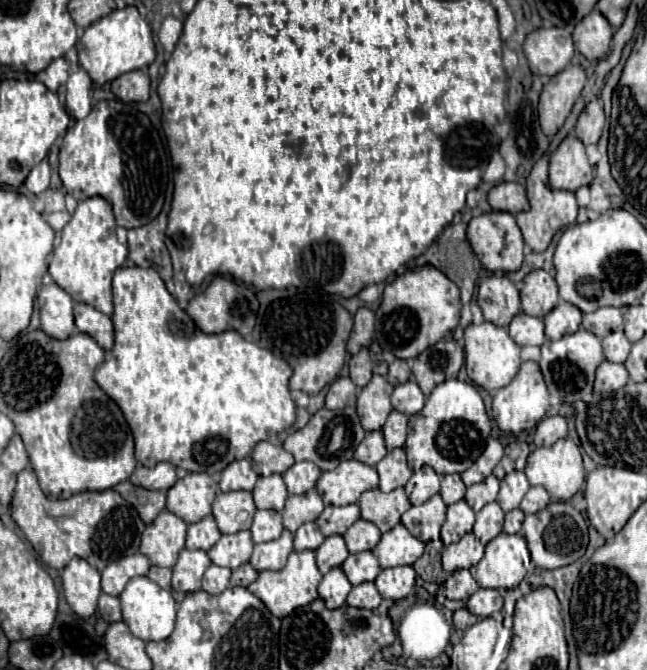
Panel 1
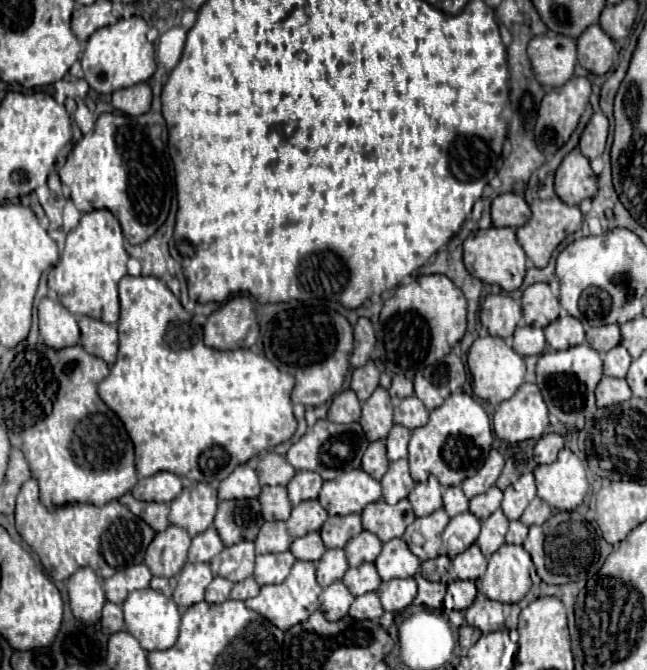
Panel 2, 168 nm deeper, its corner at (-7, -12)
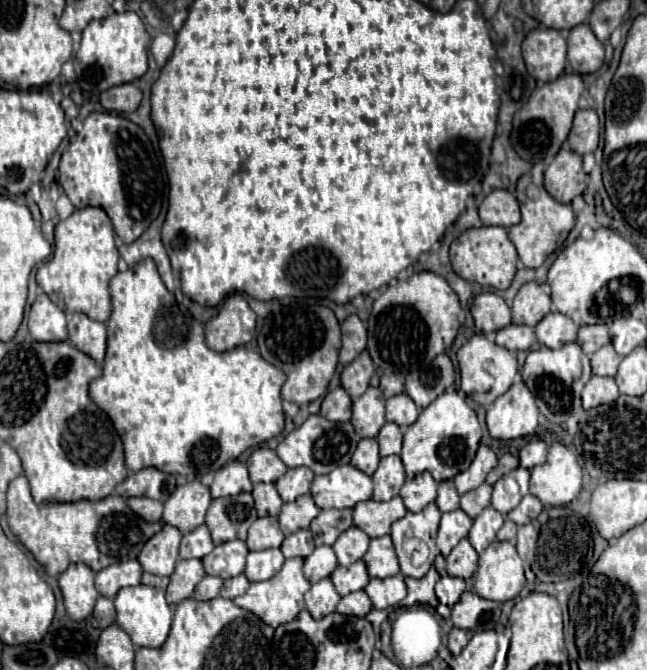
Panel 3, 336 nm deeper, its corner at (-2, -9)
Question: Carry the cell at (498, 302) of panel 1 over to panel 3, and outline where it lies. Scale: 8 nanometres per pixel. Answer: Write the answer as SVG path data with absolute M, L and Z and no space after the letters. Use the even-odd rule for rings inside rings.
M481 293L473 299L471 315L483 333L497 333L511 325L511 309L497 293Z

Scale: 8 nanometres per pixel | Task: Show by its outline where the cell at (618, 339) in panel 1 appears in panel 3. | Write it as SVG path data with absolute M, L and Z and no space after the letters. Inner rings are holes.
M611 343L601 347L599 351L595 351L591 355L591 367L593 367L595 375L609 375L609 377L613 377L617 373L619 363L621 363L621 357L615 353Z

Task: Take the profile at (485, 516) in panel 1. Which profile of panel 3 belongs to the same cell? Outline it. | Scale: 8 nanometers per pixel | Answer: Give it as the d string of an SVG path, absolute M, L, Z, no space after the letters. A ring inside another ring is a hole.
M493 507L483 509L483 513L475 517L473 527L469 531L469 541L477 553L487 549L497 539L497 531L501 529L501 525L503 525L503 515Z

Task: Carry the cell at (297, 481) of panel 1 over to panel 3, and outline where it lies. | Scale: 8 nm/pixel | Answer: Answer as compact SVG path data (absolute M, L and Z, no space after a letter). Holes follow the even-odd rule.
M297 467L297 469L289 469L275 485L277 485L281 499L287 503L287 501L295 501L297 497L309 493L313 477L315 473L311 469Z

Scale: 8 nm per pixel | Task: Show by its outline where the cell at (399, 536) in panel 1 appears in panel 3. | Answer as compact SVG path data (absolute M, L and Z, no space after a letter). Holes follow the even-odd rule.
M389 535L371 539L369 551L363 557L367 571L371 577L391 577L399 575L399 559L395 555L395 547Z

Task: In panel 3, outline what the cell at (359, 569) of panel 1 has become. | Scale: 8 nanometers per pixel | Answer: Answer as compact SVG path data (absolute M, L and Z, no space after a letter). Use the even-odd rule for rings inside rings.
M357 561L349 567L337 567L331 575L331 581L337 589L339 595L347 595L347 593L353 593L353 591L359 591L363 589L367 583L369 583L369 573L367 573L367 567L363 561Z

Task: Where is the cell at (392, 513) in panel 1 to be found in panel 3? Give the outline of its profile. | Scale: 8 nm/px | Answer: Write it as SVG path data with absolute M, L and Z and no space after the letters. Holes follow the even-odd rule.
M393 497L387 503L379 503L379 501L361 501L359 505L355 505L353 509L353 525L357 525L359 529L363 529L371 539L387 535L391 525L401 519L407 513L403 499L401 497Z

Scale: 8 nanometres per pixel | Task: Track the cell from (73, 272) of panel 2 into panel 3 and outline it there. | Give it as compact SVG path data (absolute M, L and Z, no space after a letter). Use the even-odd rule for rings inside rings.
M101 207L77 209L55 227L53 257L37 271L37 283L65 313L81 311L95 321L111 317L109 281L117 273L119 251L115 247L115 231Z

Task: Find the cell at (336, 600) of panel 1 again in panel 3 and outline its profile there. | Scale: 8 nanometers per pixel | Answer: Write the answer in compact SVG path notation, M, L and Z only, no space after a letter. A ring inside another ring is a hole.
M329 577L315 583L305 595L307 609L315 619L323 619L329 613L333 613L339 601L341 601L341 595L337 593L337 589Z

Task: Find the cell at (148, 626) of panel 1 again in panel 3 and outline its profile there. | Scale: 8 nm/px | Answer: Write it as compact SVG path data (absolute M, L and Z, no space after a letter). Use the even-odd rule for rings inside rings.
M137 585L137 587L123 587L115 597L115 609L117 609L117 625L123 627L133 645L137 647L161 647L169 635L173 613L169 609L169 603L165 601L165 591L149 585Z

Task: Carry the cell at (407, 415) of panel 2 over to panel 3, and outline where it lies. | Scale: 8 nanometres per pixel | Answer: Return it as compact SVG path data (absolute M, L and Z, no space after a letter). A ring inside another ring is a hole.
M407 393L387 399L387 421L397 423L401 429L405 429L411 423L415 423L417 417L419 417L419 409L411 401L411 397L407 397Z

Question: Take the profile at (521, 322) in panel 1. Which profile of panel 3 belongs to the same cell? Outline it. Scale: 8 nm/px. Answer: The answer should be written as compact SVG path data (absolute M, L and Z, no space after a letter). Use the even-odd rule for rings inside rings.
M507 325L505 329L501 329L497 333L497 339L495 339L499 345L503 345L505 349L517 353L517 351L527 351L531 347L531 343L535 341L535 331L533 327L527 327L527 325Z

